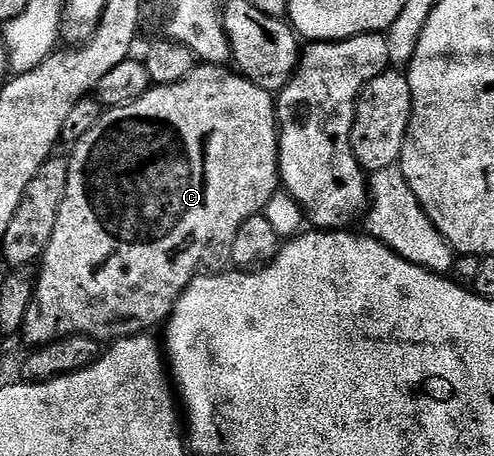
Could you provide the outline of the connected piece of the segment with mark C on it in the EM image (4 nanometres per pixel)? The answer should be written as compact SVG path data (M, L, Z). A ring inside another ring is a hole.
M196 64L195 70L185 75L185 79L172 85L156 85L133 103L108 108L93 131L74 142L72 149L75 150L69 153L69 179L57 215L57 227L53 227L53 239L49 239L49 247L41 258L35 278L35 294L29 303L29 311L25 311L21 337L31 347L47 345L75 333L83 333L100 343L114 343L124 337L138 337L144 331L151 331L154 325L162 326L170 318L180 295L196 277L204 271L219 271L232 264L233 239L237 237L237 231L241 231L241 223L262 214L269 199L281 189L276 98L268 89L254 85L242 73L222 65Z

